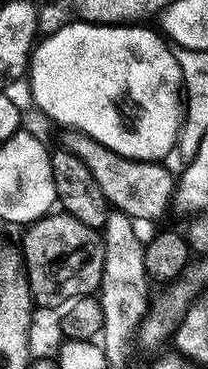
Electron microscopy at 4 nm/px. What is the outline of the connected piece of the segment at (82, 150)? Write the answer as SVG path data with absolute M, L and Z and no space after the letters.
M68 129L63 134L63 150L78 157L78 161L82 161L86 169L90 169L94 181L98 181L98 189L102 189L106 201L115 210L126 213L133 221L160 219L165 212L169 212L174 190L174 175L164 168L163 162L147 163L141 159L122 157L114 153L114 149L106 149L106 145L94 141L81 131Z

